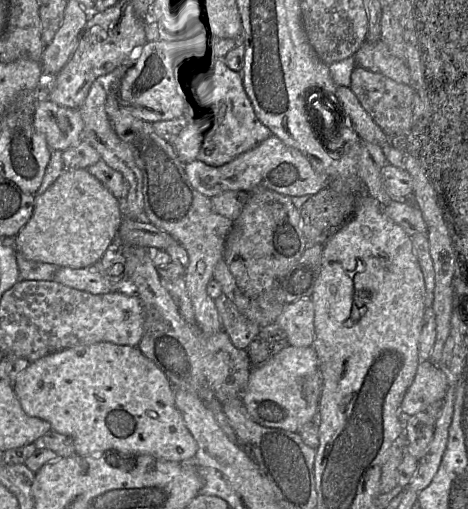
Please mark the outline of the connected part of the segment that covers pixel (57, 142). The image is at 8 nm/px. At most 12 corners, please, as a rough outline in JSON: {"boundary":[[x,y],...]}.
{"boundary":[[41,92],[33,118],[48,147],[64,151],[83,139],[78,108]]}

